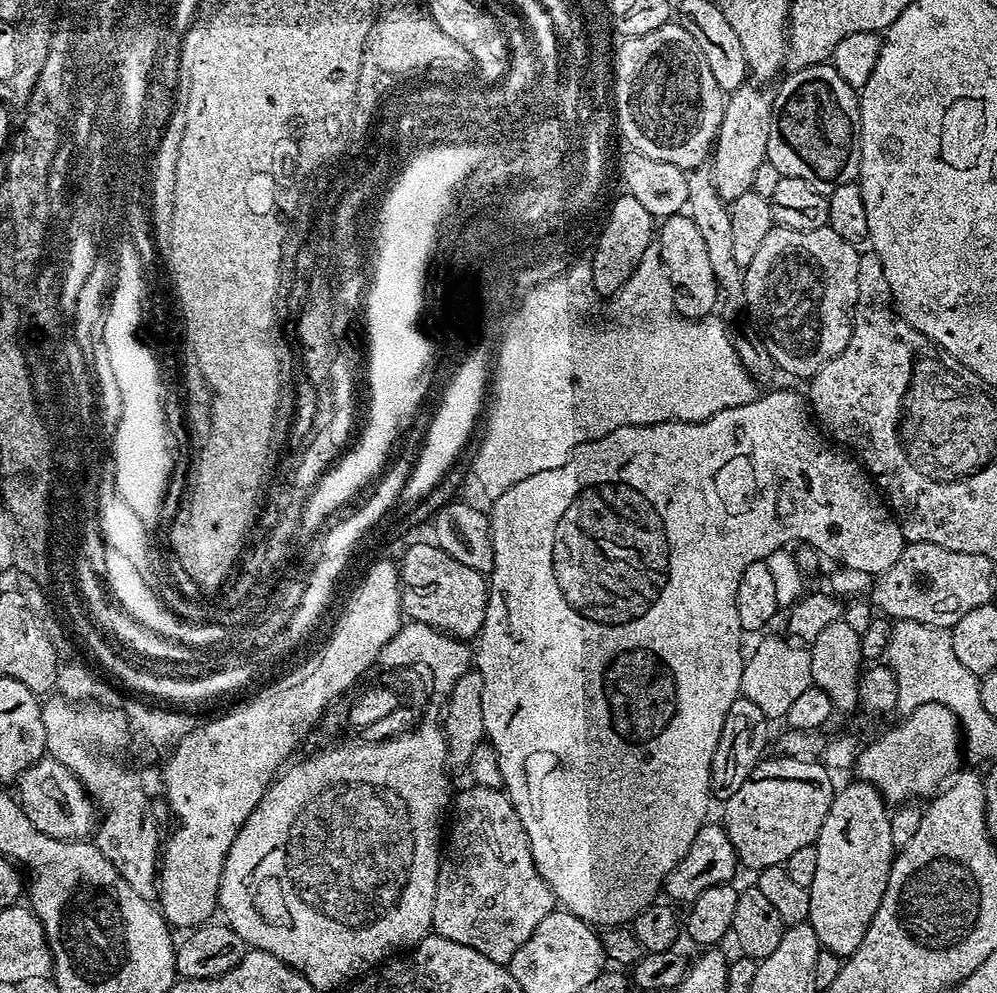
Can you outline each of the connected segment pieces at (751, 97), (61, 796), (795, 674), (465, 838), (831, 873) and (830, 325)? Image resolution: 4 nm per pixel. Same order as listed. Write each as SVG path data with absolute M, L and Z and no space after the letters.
M746 82L724 101L722 126L718 130L714 151L710 156L710 169L717 193L725 202L752 191L754 173L768 158L773 93L763 92L760 88L763 87Z
M45 758L31 764L18 781L18 803L26 818L42 830L42 834L50 834L50 838L59 840L88 840L98 827L98 805L88 795L84 783L72 773L62 762Z
M767 636L744 661L740 691L743 699L754 702L754 706L758 706L758 710L762 710L769 721L776 722L779 716L780 719L787 717L790 706L813 685L812 671L807 647L788 638L779 640L776 636Z
M477 784L467 787L455 793L450 808L450 827L434 894L432 932L471 946L478 954L506 966L518 946L534 934L538 922L554 910L554 897L534 866L526 826L522 826L508 793Z
M855 782L856 784L848 784L844 789L837 791L832 798L832 805L826 814L826 822L822 822L822 830L816 839L816 849L818 850L818 867L814 874L814 882L809 886L810 894L810 914L807 923L814 930L814 934L818 934L818 942L821 949L833 952L836 956L847 958L852 955L854 950L858 950L858 946L862 942L862 938L866 934L866 930L870 926L870 922L874 918L874 914L878 910L878 902L882 902L882 894L886 894L886 882L890 878L890 870L892 869L892 861L898 851L890 834L891 815L889 805L883 796L873 784L863 782Z
M773 226L770 234L754 254L750 266L743 269L742 298L748 303L748 312L756 323L755 335L765 344L775 367L782 373L811 378L826 366L850 342L852 319L858 302L858 262L860 252L857 245L846 242L827 226L818 230L790 230Z

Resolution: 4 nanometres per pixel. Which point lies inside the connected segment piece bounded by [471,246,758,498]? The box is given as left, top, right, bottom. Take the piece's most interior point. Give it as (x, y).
(572, 372)

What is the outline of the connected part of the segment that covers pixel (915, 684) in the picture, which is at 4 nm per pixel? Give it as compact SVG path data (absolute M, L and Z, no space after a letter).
M899 620L893 623L886 657L890 668L898 679L897 713L905 716L918 706L938 704L956 713L960 704L976 700L976 692L981 692L981 679L963 666L955 657L952 634L949 629L928 627L918 622Z

